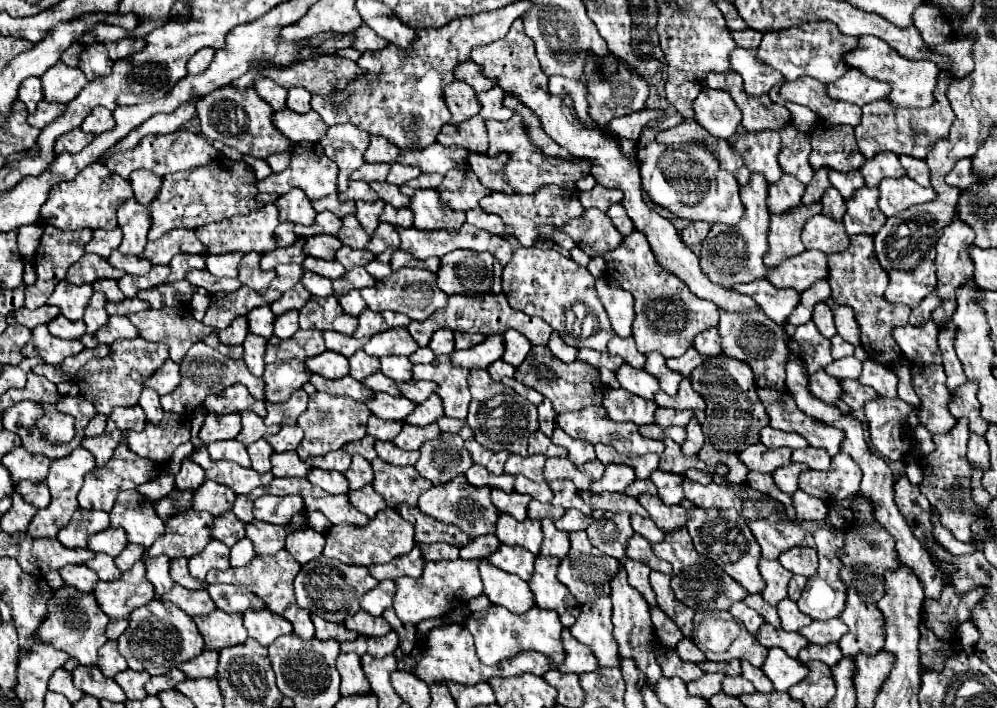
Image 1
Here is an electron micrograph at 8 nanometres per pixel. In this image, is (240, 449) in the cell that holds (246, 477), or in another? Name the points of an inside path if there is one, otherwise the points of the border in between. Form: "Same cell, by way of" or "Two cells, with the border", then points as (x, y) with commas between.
Two cells, with the border (207, 445), (208, 452), (212, 460), (225, 460), (236, 463), (237, 465), (243, 466), (244, 468), (251, 467)

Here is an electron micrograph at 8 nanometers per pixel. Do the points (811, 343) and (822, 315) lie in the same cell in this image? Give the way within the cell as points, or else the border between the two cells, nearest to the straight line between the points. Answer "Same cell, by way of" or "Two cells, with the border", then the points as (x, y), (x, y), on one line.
Two cells, with the border (811, 321), (816, 325), (818, 332), (820, 332), (822, 336), (831, 339)

